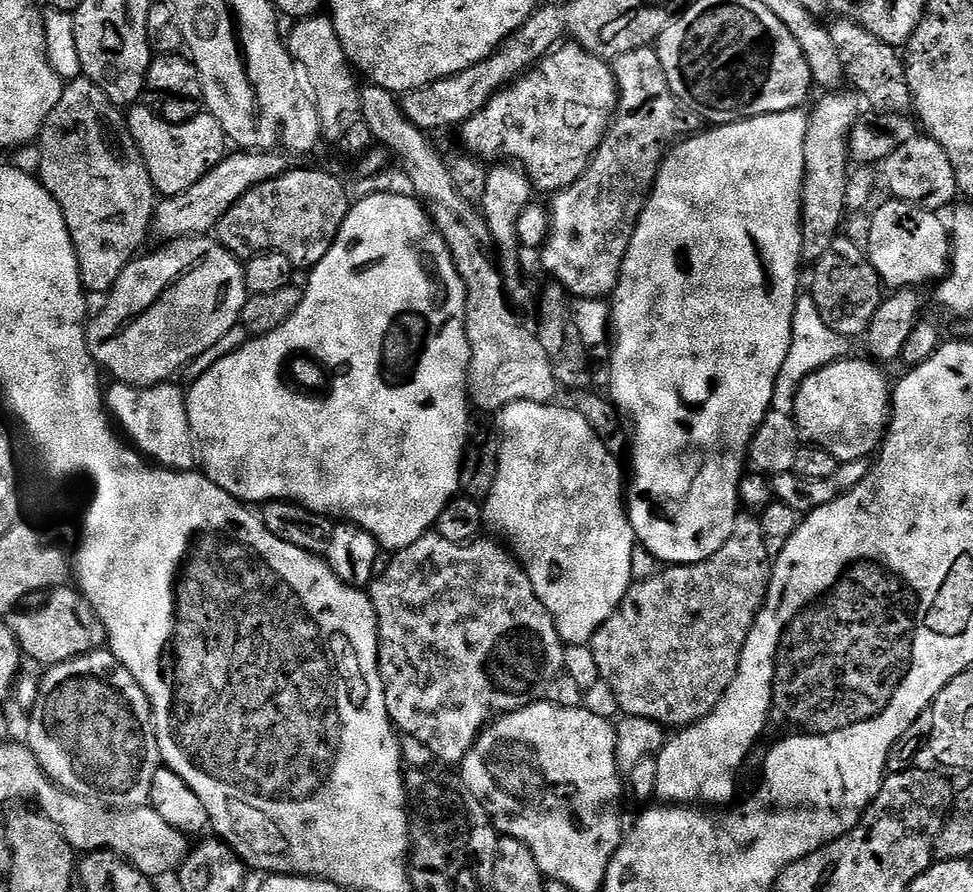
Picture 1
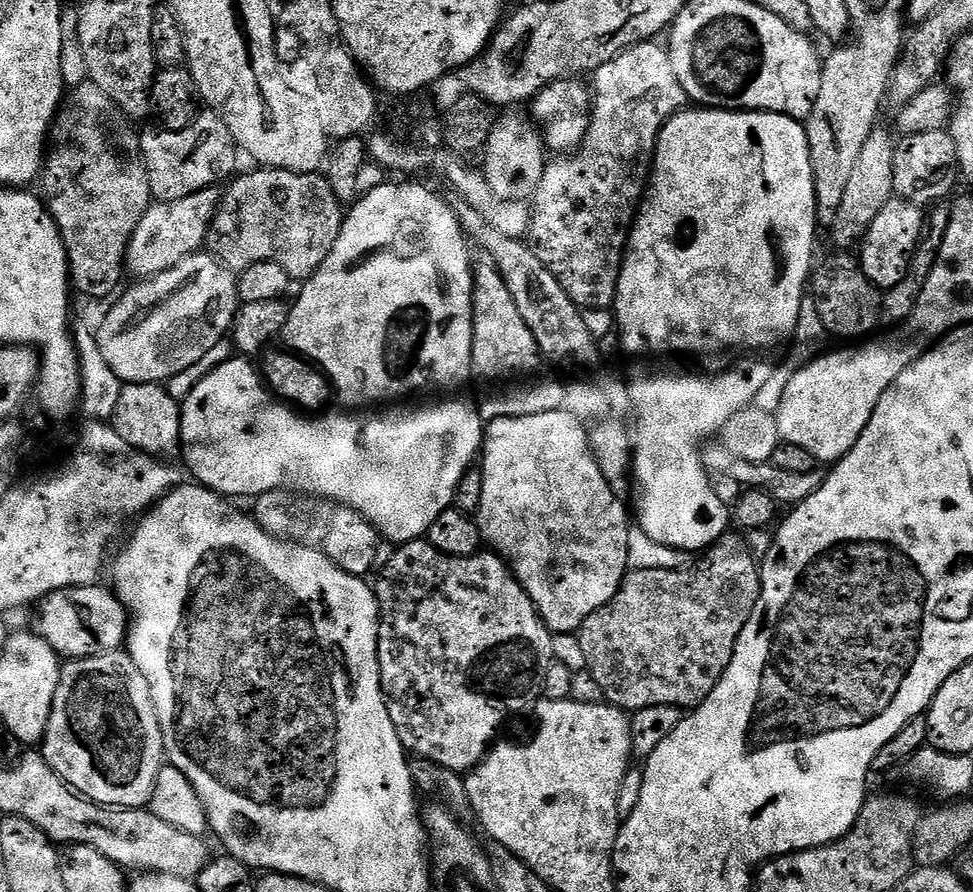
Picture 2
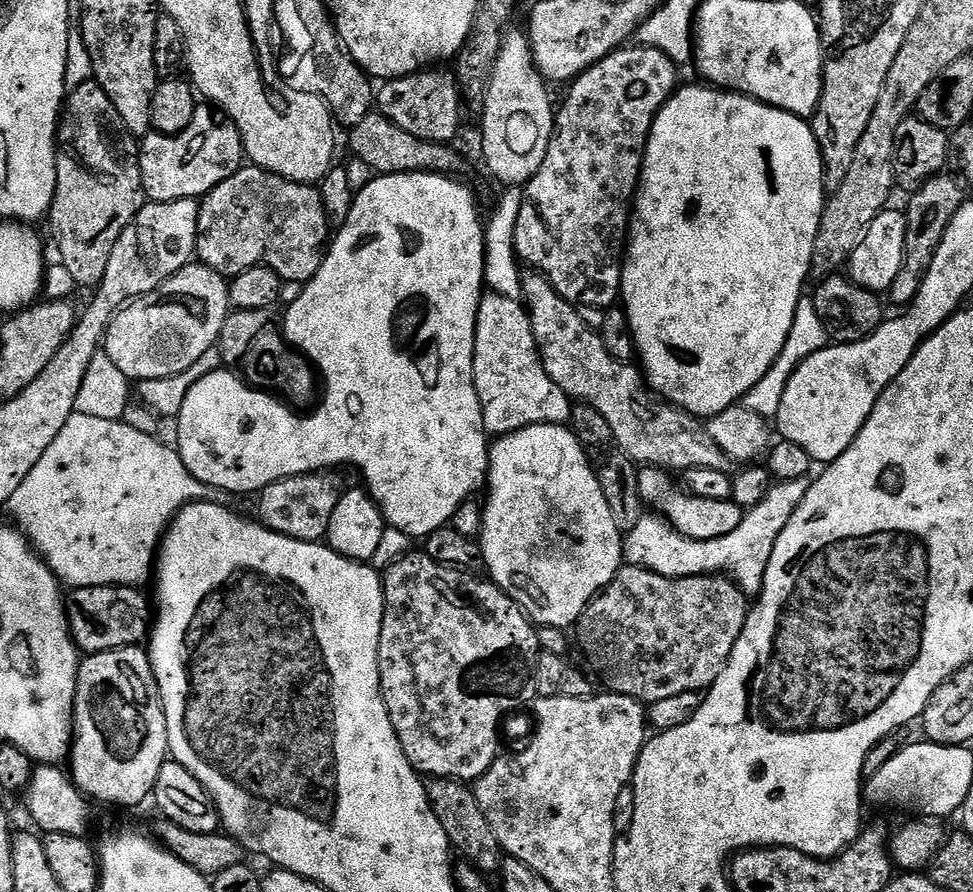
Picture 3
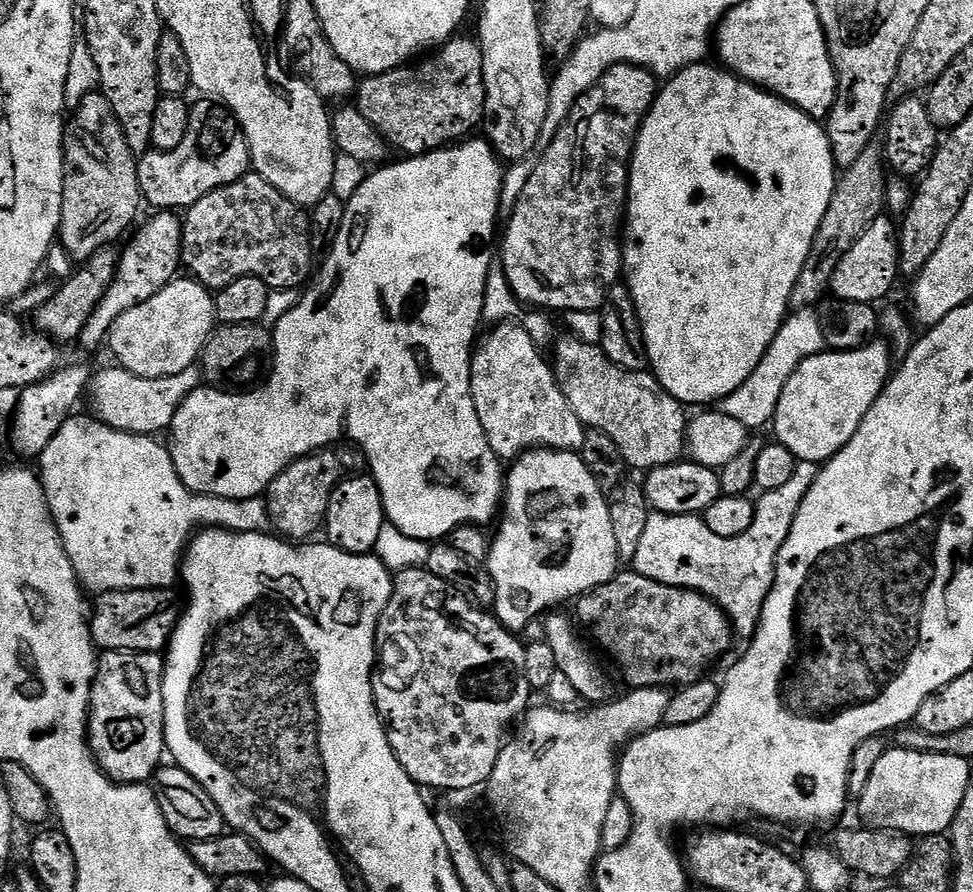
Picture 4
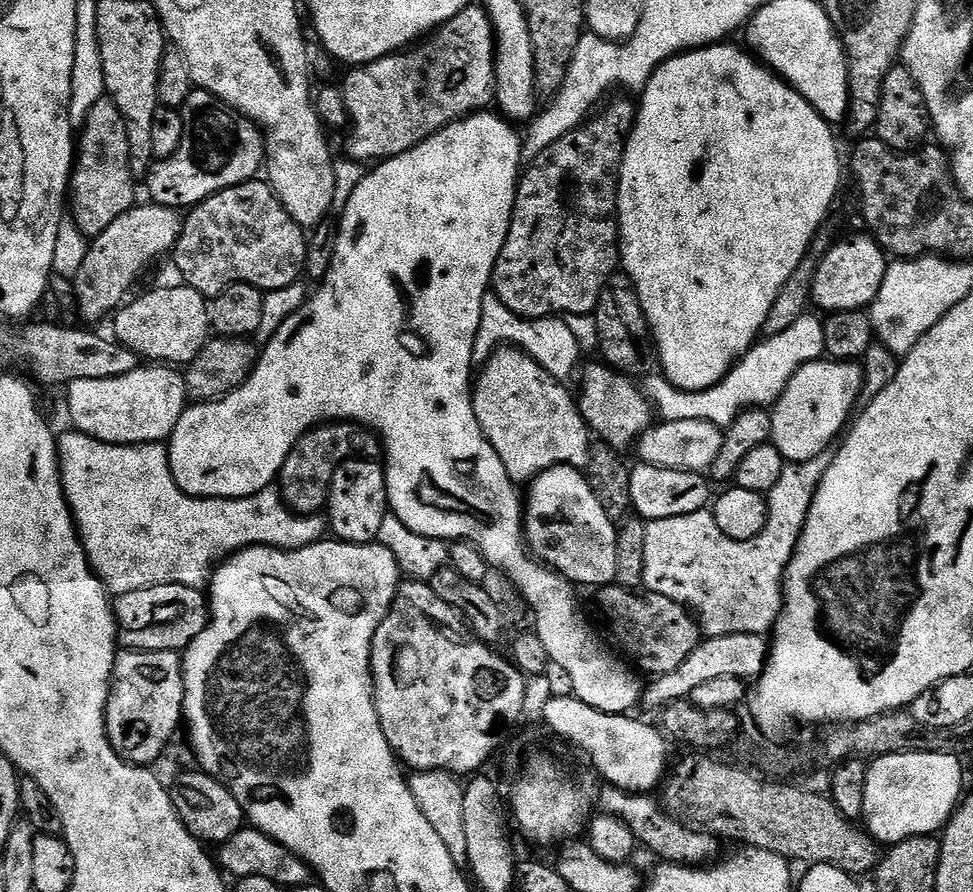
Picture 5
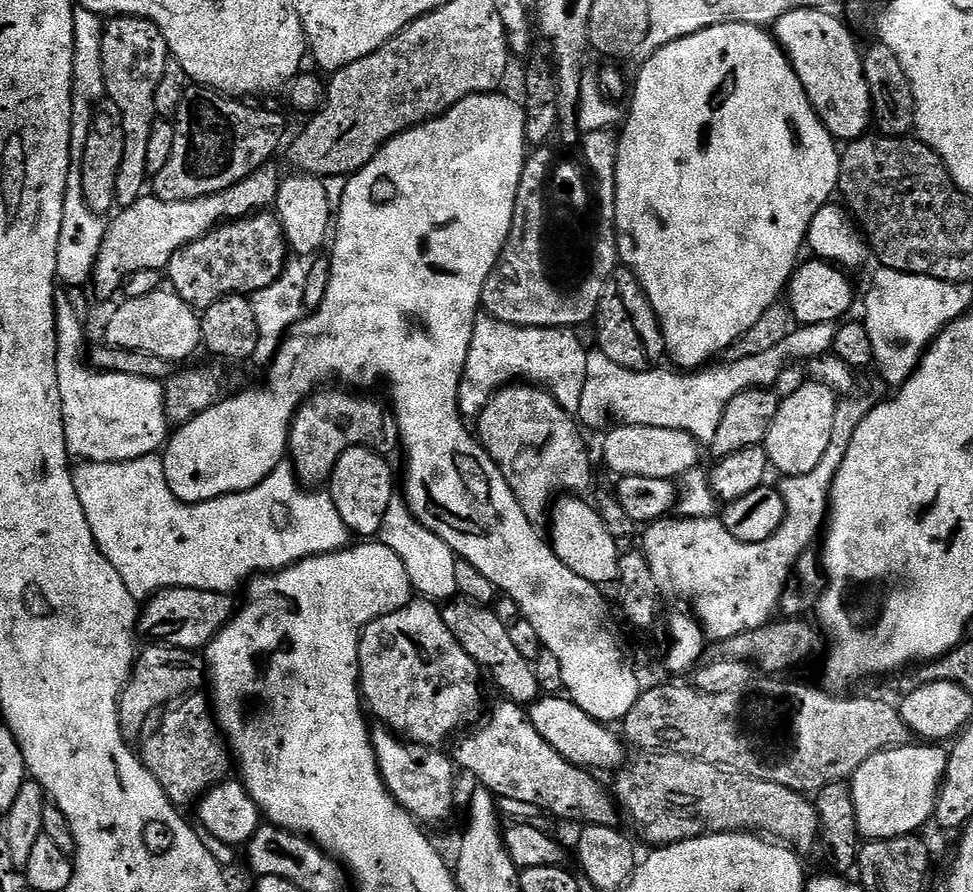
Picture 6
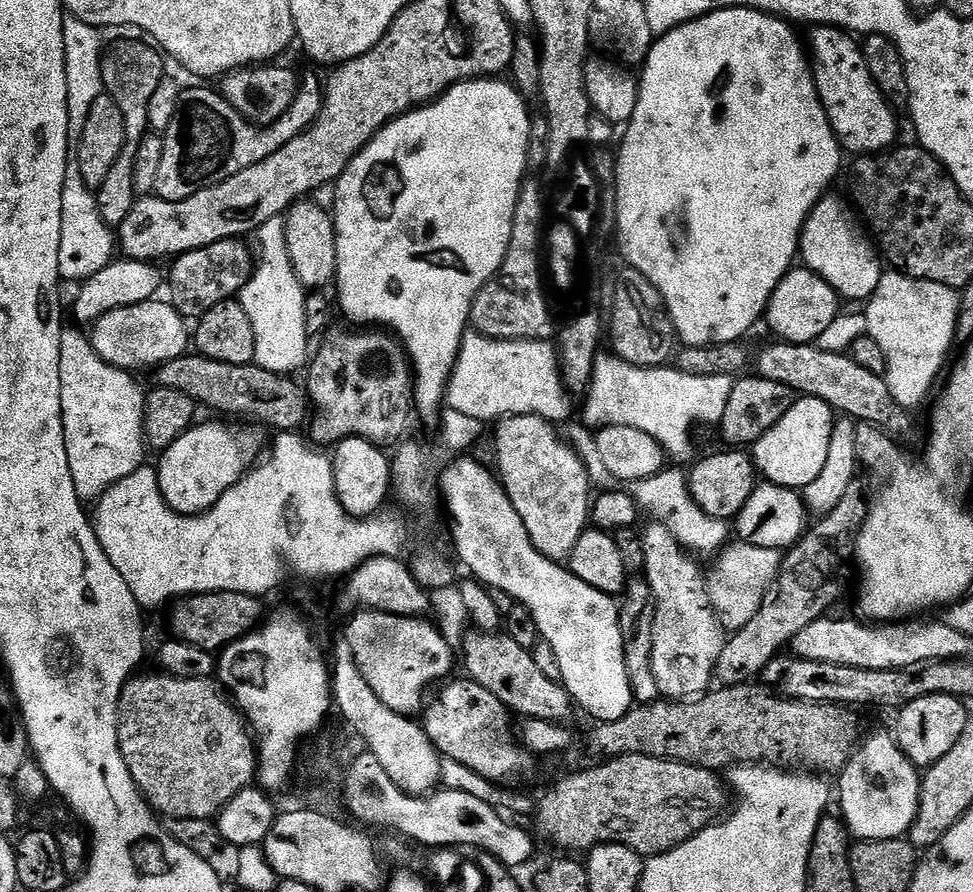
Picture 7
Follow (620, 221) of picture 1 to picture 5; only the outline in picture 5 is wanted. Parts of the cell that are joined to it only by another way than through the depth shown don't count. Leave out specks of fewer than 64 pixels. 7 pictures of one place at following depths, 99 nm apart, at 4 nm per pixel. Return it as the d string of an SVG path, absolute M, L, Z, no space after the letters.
M616 100L601 116L593 115L591 119L575 128L566 138L558 138L554 146L550 146L538 158L531 161L532 168L523 173L518 181L516 189L516 205L512 211L512 221L506 242L500 251L500 257L496 263L496 269L492 272L491 291L506 306L506 310L514 310L527 320L540 320L544 316L554 316L557 318L567 318L570 314L586 314L591 317L600 305L600 297L605 295L608 279L615 274L616 268L621 267L620 263L620 221L616 214L618 206L618 186L620 185L620 167L624 161L624 151L628 145L628 139L632 133L632 127L636 125L636 114L638 108L635 103L628 100Z

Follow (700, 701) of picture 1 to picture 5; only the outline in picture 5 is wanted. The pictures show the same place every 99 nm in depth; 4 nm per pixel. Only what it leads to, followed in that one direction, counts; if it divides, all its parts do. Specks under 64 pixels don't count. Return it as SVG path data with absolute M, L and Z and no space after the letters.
M615 582L601 587L599 592L600 608L608 619L613 638L620 643L619 651L641 673L649 672L652 678L670 674L670 670L678 670L678 666L682 666L682 662L686 662L686 658L690 658L690 654L694 654L700 645L702 629L695 615L685 605L659 596L657 592L639 596L639 591L622 588Z

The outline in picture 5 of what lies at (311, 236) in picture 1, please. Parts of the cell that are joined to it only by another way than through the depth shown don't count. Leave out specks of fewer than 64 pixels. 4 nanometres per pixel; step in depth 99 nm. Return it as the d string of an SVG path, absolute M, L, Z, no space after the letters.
M263 179L230 186L197 204L185 216L188 217L185 220L183 217L174 249L176 268L184 275L183 283L195 292L201 292L205 298L222 294L235 284L249 284L267 294L295 284L305 275L309 237L282 206L271 184Z

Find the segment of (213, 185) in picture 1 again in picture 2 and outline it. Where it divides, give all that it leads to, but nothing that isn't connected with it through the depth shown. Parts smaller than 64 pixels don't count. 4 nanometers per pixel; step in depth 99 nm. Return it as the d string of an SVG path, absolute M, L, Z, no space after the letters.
M215 187L203 188L181 200L153 203L142 222L138 222L128 243L127 271L131 275L133 272L136 278L156 276L201 251L208 239L208 226L216 213L216 205L220 202L221 193L216 191Z

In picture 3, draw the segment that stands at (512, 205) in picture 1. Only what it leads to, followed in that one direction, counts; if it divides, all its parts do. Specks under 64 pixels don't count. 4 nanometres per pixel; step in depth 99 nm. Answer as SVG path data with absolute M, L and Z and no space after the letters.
M509 31L496 59L488 93L484 95L484 121L480 124L484 131L484 164L494 179L501 180L501 185L527 184L538 174L542 158L546 158L546 146L550 146L556 125L556 112L547 87L549 85L536 69L527 35L523 31Z

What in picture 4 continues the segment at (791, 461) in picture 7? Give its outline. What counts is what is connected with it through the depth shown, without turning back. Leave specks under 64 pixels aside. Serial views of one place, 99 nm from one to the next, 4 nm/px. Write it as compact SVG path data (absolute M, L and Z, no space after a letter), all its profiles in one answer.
M877 338L858 350L825 350L803 360L798 370L790 374L782 398L778 398L775 439L805 464L820 466L837 456L854 438L858 426L870 414L870 406L888 384L894 372L892 359L889 345Z

